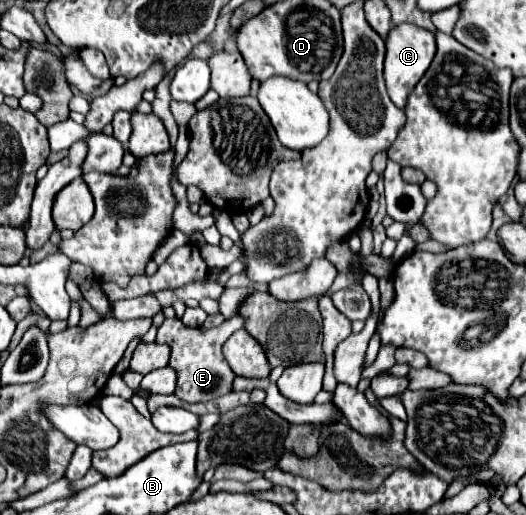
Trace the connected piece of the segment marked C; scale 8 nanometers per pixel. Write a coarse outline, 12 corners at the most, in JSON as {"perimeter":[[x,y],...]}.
{"perimeter":[[410,23],[386,37],[384,79],[406,107],[436,53],[434,33]]}

